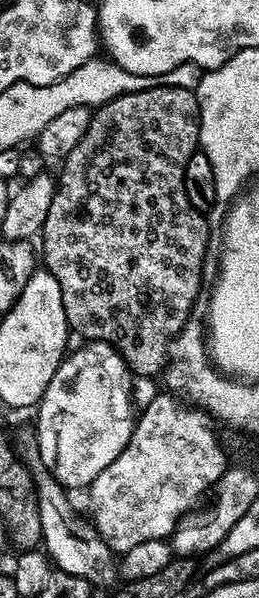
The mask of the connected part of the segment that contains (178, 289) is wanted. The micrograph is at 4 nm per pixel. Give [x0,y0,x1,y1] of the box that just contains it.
[40,86,209,378]

